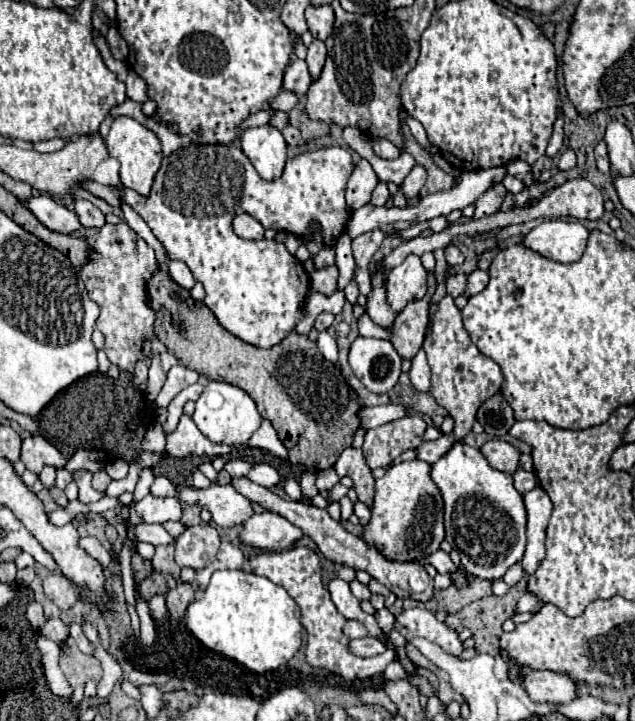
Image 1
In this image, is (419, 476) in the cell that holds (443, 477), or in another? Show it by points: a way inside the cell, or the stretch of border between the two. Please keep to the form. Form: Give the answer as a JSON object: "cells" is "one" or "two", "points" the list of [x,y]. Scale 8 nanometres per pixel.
{"cells":"two","points":[[432,465],[430,475],[433,479],[433,482],[435,482],[435,484],[439,487],[444,502],[445,539]]}

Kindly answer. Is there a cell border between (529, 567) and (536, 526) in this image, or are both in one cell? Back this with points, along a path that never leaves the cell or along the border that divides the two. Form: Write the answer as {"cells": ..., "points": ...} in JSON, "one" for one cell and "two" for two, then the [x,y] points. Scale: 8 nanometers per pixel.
{"cells":"one","points":[[535,547]]}

